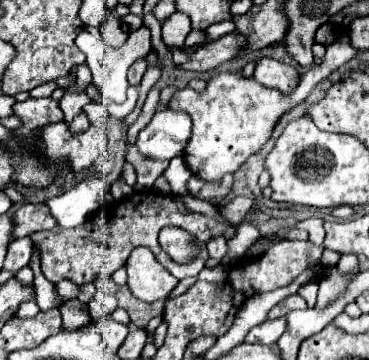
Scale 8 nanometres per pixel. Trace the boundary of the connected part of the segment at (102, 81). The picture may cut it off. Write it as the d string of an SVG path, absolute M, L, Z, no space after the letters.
M142 26L129 34L127 41L121 48L109 48L105 40L101 38L99 28L85 28L77 40L77 48L87 56L87 66L93 72L93 84L99 88L99 92L115 102L123 102L129 86L127 72L130 66L140 58L144 58L151 50L151 32L146 26Z

